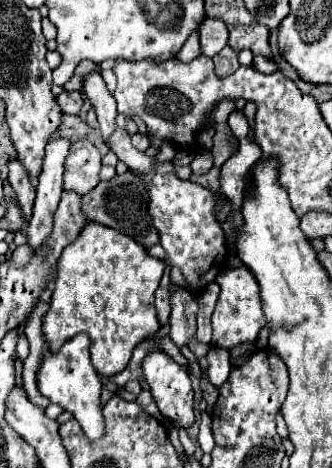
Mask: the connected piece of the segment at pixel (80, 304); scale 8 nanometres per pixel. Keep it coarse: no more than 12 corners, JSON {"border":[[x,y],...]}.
{"border":[[87,223],[63,249],[49,351],[91,339],[103,377],[161,329],[163,261]]}

